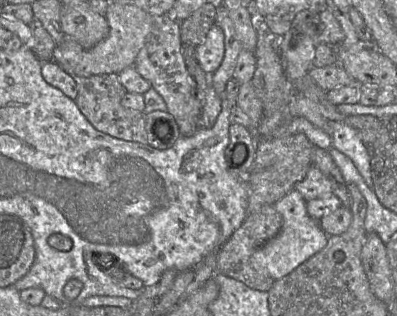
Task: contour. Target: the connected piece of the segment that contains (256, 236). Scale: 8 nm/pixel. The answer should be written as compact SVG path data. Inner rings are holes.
M265 205L259 211L248 215L241 226L221 246L221 248L217 250L216 274L223 274L234 278L252 289L268 292L275 280L255 271L250 264L250 258L256 249L280 232L282 225L282 216L277 212L274 205Z

